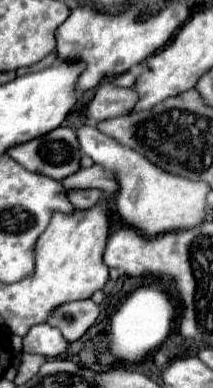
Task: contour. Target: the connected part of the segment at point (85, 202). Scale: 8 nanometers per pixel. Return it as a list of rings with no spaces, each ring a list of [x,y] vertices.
[[[91,188],[91,190],[69,190],[69,192],[67,192],[69,202],[71,202],[75,208],[79,208],[79,210],[91,208],[91,206],[93,206],[97,200],[101,200],[103,196],[105,196],[105,192],[95,190],[95,188]]]

